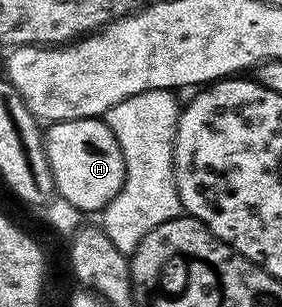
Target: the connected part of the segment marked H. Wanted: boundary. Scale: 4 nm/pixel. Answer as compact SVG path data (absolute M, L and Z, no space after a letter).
M80 118L79 120L52 123L44 131L44 136L45 155L53 173L56 193L70 201L80 212L104 210L110 200L119 193L125 178L123 152L120 151L120 146L115 136L112 135L111 128L101 118Z

